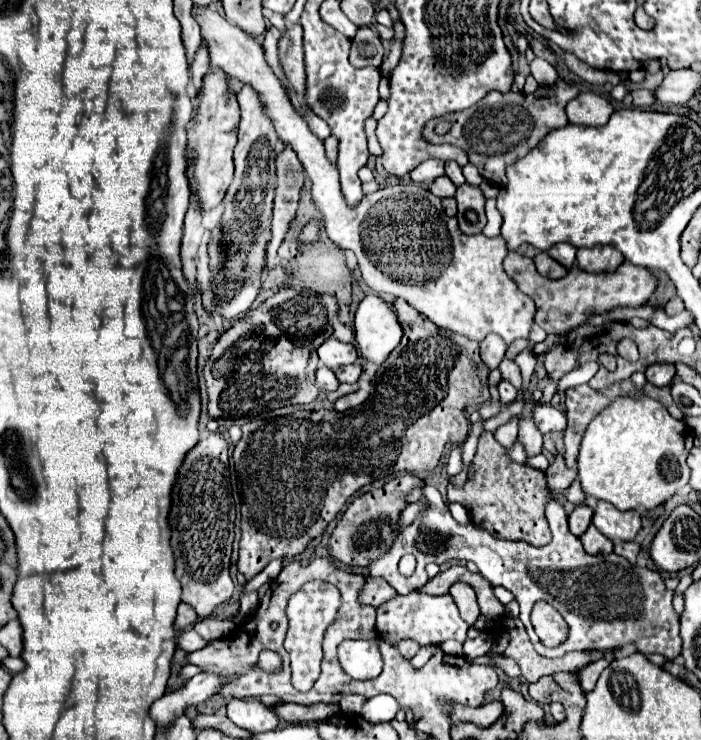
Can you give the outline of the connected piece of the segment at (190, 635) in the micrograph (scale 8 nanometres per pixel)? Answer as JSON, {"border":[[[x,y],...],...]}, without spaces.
{"border":[[[190,630],[190,632],[180,632],[180,634],[176,636],[178,648],[182,648],[182,650],[186,650],[186,652],[192,652],[192,650],[196,650],[196,648],[202,648],[204,642],[206,642],[206,640],[202,640],[194,630]]]}

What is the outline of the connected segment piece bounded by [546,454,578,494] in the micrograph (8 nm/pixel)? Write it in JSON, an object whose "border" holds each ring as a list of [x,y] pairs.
{"border":[[[558,454],[556,460],[548,466],[546,476],[548,476],[548,488],[550,488],[550,492],[562,494],[576,480],[578,472],[574,468],[566,468],[562,454]]]}

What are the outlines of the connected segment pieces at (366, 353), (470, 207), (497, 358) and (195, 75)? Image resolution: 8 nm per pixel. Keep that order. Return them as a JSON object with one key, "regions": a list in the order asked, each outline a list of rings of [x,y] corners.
{"regions":[[[[364,296],[354,316],[354,332],[360,356],[376,366],[388,358],[402,336],[392,304],[378,296]]],[[[462,184],[456,190],[456,202],[458,202],[458,222],[460,230],[464,234],[478,234],[486,226],[486,216],[484,216],[484,194],[478,186],[472,184]]],[[[488,334],[482,342],[480,342],[480,358],[484,362],[484,366],[488,370],[496,370],[504,358],[504,352],[506,352],[506,344],[504,340],[500,340],[500,336],[496,334]]],[[[202,44],[200,52],[196,54],[196,58],[194,58],[194,60],[192,60],[192,64],[190,64],[192,82],[194,82],[194,86],[196,86],[196,88],[200,88],[200,80],[204,78],[204,72],[208,70],[208,64],[210,64],[210,60],[208,60],[208,52],[206,52],[206,48],[204,48],[204,44]]]]}

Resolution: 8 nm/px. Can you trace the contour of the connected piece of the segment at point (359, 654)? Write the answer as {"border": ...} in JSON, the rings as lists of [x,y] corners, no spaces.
{"border":[[[344,640],[338,646],[338,660],[350,678],[376,678],[382,672],[380,650],[366,640]]]}

